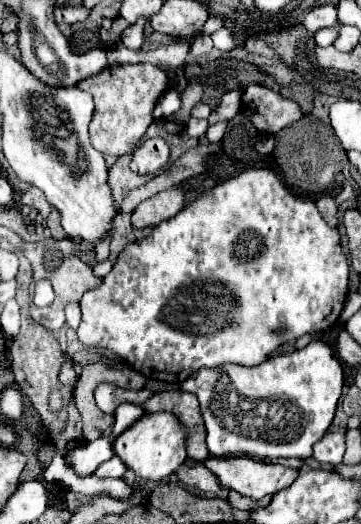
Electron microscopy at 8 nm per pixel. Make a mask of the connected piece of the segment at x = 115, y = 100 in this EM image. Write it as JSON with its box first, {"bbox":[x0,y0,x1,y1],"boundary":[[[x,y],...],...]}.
{"bbox":[77,64,167,158],"boundary":[[[115,64],[81,80],[77,86],[89,92],[95,102],[93,120],[89,124],[93,146],[101,154],[119,158],[135,150],[151,124],[151,112],[159,96],[167,90],[167,72],[153,64]]]}

